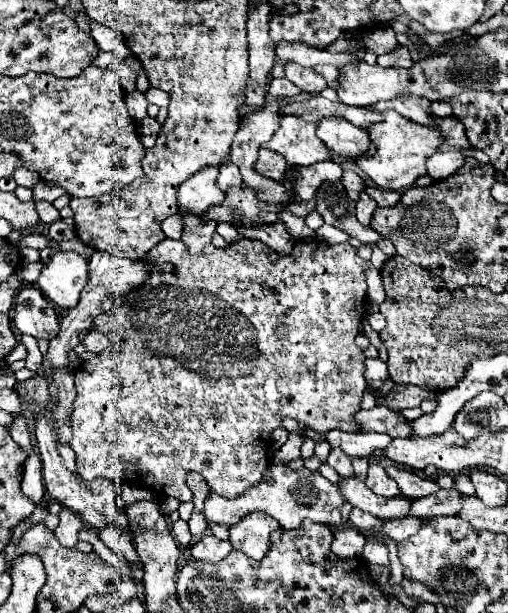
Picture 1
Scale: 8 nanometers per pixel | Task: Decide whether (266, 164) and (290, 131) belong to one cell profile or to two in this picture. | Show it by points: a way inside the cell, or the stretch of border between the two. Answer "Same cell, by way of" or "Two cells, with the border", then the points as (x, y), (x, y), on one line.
Two cells, with the border (262, 147), (265, 147), (269, 150), (274, 150), (275, 152), (282, 154), (286, 158), (286, 163), (288, 163), (289, 166)

